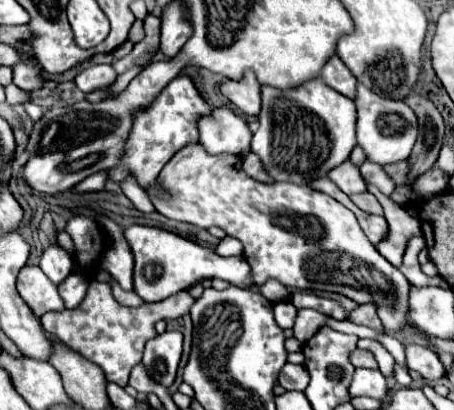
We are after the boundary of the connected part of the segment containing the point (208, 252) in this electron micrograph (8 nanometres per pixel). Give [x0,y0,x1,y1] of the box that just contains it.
[124,225,252,303]

